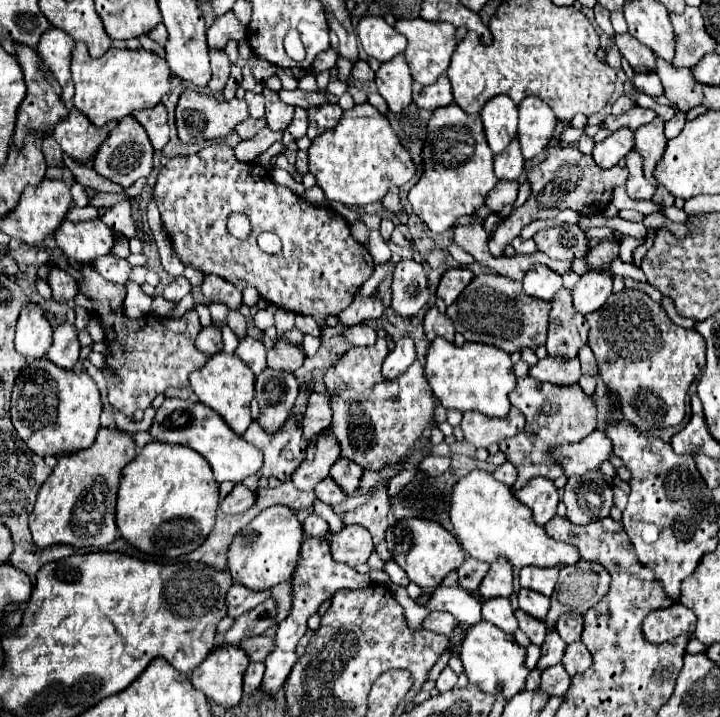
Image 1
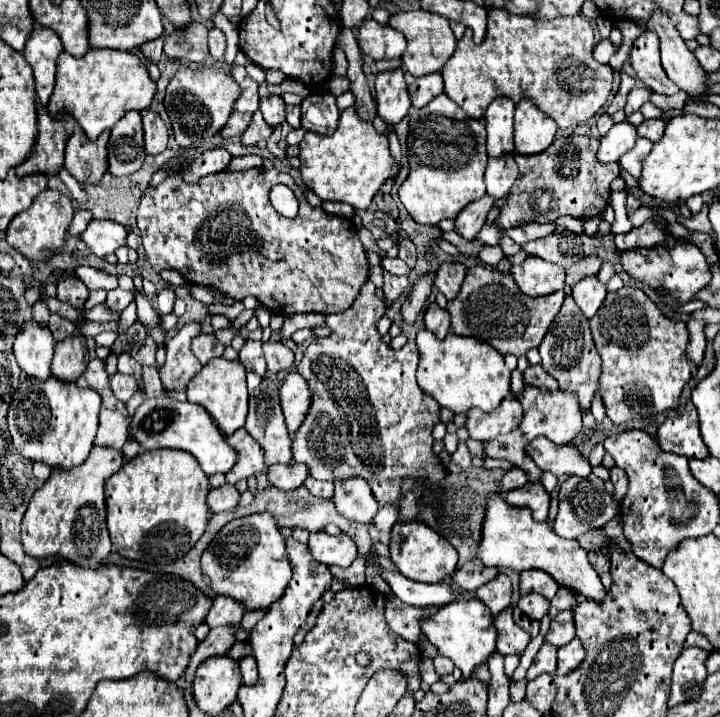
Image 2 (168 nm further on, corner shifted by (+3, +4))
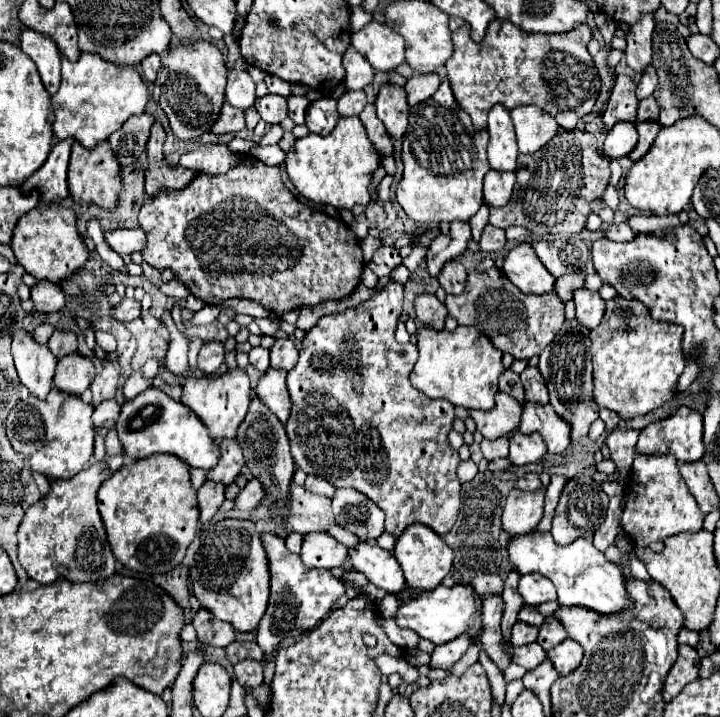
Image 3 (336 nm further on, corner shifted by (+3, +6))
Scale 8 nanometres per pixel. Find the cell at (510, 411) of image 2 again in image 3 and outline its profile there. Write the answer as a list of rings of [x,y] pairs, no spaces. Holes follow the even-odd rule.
[[[504,392],[496,394],[496,404],[492,410],[470,410],[470,416],[476,422],[478,432],[482,432],[482,436],[488,440],[496,440],[516,430],[520,424],[520,414],[520,402]]]

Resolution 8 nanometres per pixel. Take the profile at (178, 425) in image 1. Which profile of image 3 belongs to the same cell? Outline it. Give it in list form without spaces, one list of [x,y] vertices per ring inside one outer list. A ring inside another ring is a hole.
[[[148,388],[132,400],[122,404],[116,432],[122,442],[124,454],[132,460],[148,458],[152,454],[172,454],[184,460],[192,468],[212,468],[216,464],[216,440],[208,436],[208,430],[200,418],[184,404],[172,400],[162,390]]]

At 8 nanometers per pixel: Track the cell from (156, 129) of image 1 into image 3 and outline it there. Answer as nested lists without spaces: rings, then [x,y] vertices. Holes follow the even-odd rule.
[[[160,122],[152,126],[152,134],[148,140],[148,170],[146,170],[146,194],[148,198],[154,198],[156,192],[162,190],[178,190],[187,186],[196,170],[190,170],[181,166],[170,166],[164,162],[162,144],[166,139],[166,132]]]

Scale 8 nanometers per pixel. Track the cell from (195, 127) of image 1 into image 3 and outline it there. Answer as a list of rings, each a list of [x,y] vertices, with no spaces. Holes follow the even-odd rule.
[[[196,40],[192,44],[178,44],[162,58],[162,68],[156,82],[162,88],[160,108],[170,120],[170,128],[176,138],[190,140],[212,128],[216,116],[220,116],[220,104],[224,102],[226,66],[220,48],[208,40]]]

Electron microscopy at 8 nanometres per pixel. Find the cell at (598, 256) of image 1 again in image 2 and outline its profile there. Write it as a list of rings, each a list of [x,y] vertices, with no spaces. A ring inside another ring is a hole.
[[[592,254],[592,256],[584,256],[580,258],[574,266],[570,266],[566,270],[566,284],[568,286],[574,286],[578,280],[582,280],[584,276],[592,276],[592,274],[598,274],[602,266],[602,258],[598,254]]]

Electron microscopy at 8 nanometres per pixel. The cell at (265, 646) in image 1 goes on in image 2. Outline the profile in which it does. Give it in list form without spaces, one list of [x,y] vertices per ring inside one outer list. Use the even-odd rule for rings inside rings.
[[[246,640],[236,642],[236,644],[230,648],[230,652],[228,652],[228,656],[234,658],[234,660],[240,660],[240,658],[244,658],[244,656],[248,656],[248,654],[252,654],[252,646],[250,646]]]

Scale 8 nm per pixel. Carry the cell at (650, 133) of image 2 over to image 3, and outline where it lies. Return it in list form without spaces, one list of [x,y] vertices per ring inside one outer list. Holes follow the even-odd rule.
[[[654,96],[640,100],[638,120],[658,120],[658,102],[656,102]]]

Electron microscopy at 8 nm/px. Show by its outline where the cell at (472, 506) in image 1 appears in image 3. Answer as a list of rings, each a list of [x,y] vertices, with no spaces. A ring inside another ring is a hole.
[[[528,532],[524,536],[512,538],[510,546],[510,562],[520,574],[532,574],[538,572],[546,578],[550,578],[558,590],[558,602],[560,606],[582,606],[588,610],[594,610],[598,614],[616,614],[630,610],[632,598],[626,590],[626,580],[622,574],[622,568],[610,560],[606,560],[604,552],[596,550],[594,544],[586,538],[574,540],[568,546],[558,546],[552,540],[552,534],[538,534]]]

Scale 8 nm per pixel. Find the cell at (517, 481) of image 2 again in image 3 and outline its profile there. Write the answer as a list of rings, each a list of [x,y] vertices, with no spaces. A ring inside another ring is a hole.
[[[526,474],[524,478],[516,480],[516,488],[526,490],[526,492],[534,492],[534,490],[542,490],[542,482],[540,482],[538,474]]]

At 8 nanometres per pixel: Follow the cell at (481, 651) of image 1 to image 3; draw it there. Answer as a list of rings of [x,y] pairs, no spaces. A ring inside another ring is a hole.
[[[440,584],[440,588],[434,588],[432,592],[422,592],[416,598],[410,598],[398,606],[396,612],[396,624],[400,628],[414,630],[420,638],[426,638],[434,644],[444,644],[458,634],[480,634],[480,610],[482,610],[482,598],[474,592],[472,586],[466,584],[454,584],[446,588]]]

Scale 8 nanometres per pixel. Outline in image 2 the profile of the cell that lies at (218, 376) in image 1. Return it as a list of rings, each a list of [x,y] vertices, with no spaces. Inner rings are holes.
[[[212,358],[202,370],[188,382],[186,388],[188,402],[200,404],[208,410],[208,414],[216,420],[218,428],[224,436],[234,434],[238,428],[244,426],[248,414],[248,388],[246,388],[246,368],[240,360],[226,360],[226,358]]]

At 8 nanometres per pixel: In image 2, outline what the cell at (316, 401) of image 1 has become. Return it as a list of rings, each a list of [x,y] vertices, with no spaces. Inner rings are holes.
[[[290,372],[284,378],[284,384],[280,388],[280,404],[282,404],[288,432],[294,436],[312,406],[310,386],[308,382],[304,382],[304,378],[298,372]]]

